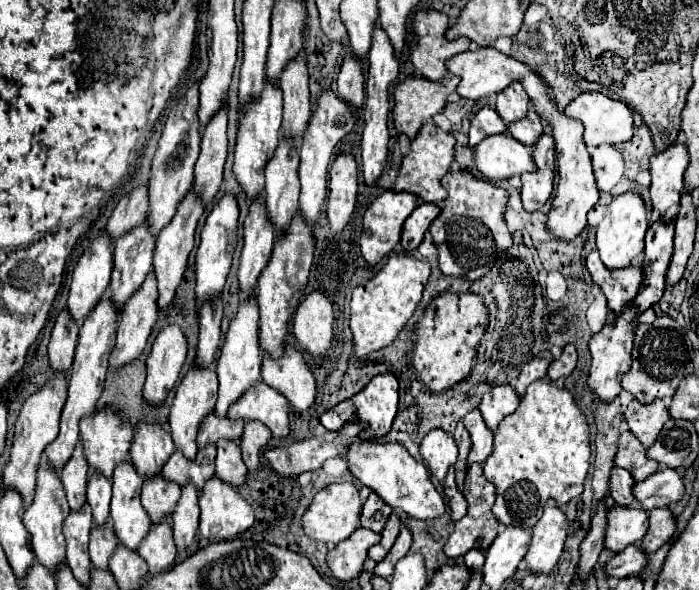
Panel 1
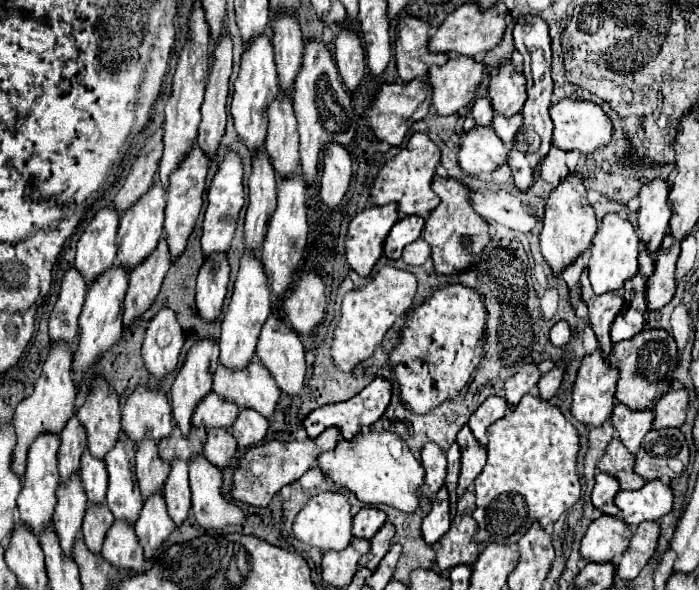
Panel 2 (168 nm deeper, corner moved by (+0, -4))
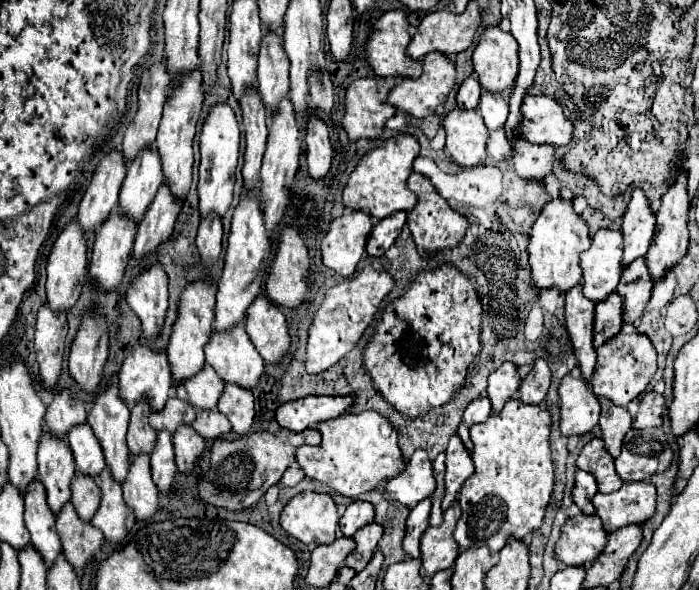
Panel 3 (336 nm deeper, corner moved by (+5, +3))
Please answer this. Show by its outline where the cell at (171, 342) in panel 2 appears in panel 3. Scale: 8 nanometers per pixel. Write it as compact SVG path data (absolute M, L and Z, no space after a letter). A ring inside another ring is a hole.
M161 265L149 267L131 283L127 289L127 303L143 323L145 339L157 339L169 307L167 275Z

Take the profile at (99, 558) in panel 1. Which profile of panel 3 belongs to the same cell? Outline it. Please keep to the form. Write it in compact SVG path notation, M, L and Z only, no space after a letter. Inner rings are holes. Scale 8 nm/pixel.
M77 475L71 483L71 503L75 505L77 515L89 523L91 515L97 513L99 509L99 485L93 477L85 477L85 475Z

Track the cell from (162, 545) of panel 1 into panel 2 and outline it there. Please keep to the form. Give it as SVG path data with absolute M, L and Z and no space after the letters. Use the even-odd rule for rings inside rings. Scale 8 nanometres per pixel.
M160 492L152 494L150 498L144 500L144 506L140 510L140 516L134 524L136 536L144 548L144 556L152 558L154 550L172 534L174 522L168 516L164 498Z

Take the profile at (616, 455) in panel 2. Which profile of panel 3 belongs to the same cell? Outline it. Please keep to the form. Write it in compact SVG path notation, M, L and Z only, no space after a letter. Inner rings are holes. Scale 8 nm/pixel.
M593 437L583 447L577 459L577 467L595 475L601 493L619 491L623 487L623 481L619 481L619 475L615 473L615 459L607 453L601 437Z

